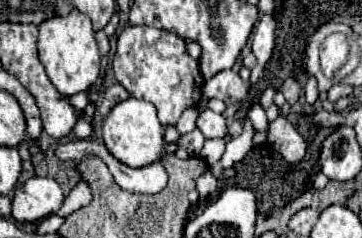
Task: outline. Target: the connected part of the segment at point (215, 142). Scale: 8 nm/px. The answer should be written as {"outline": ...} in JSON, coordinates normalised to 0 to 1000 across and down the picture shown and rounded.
{"outline":[[[572,584],[566,609],[561,609],[561,626],[555,626],[555,660],[577,693],[594,693],[610,668],[616,634],[622,634],[622,592],[616,584]]]}

